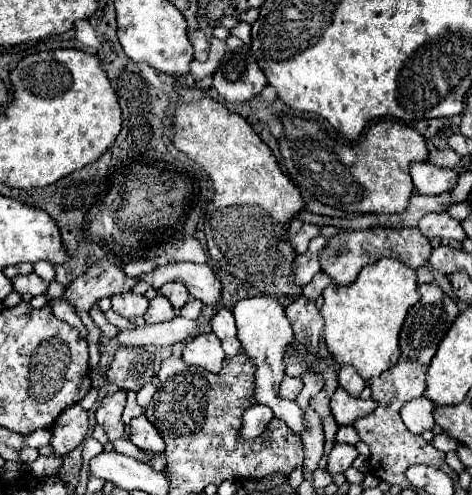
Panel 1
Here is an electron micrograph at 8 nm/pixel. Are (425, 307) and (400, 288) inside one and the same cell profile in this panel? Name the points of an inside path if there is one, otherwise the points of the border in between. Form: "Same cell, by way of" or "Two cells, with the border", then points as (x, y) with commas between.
Two cells, with the border (400, 358), (399, 333), (409, 309), (420, 299), (418, 285)

